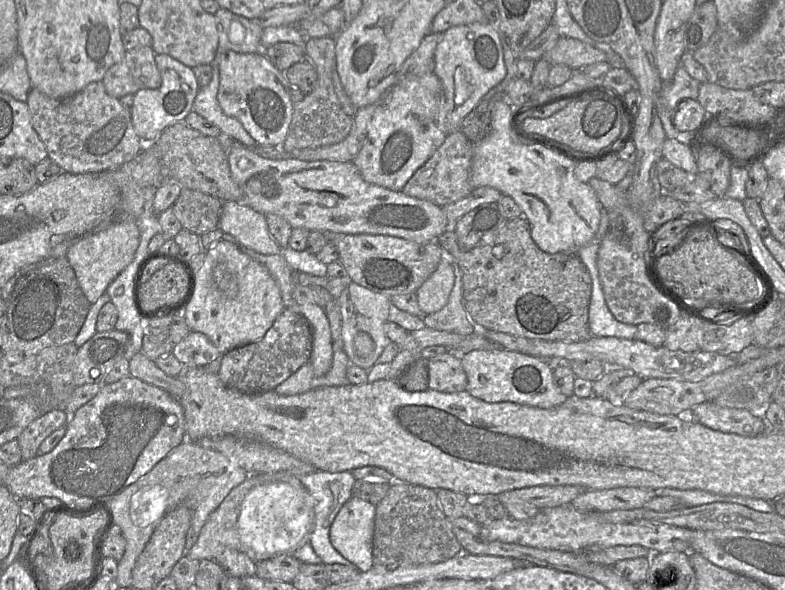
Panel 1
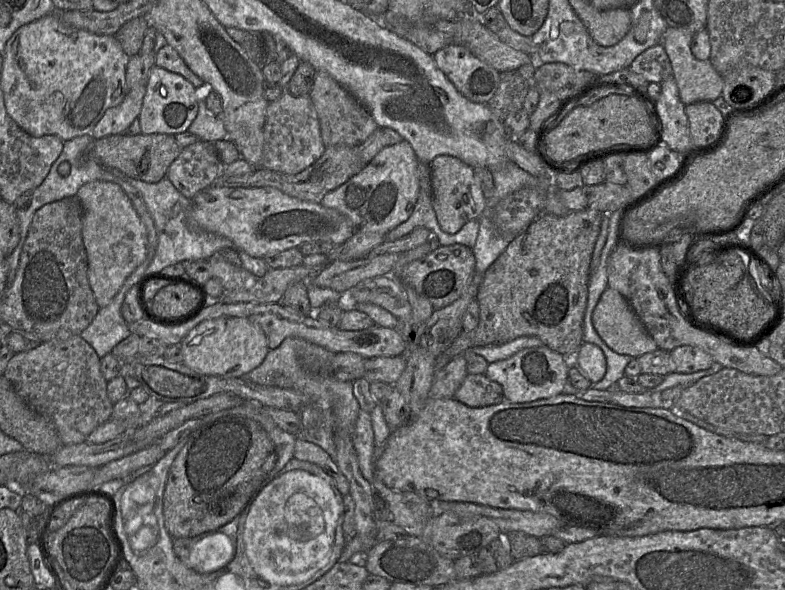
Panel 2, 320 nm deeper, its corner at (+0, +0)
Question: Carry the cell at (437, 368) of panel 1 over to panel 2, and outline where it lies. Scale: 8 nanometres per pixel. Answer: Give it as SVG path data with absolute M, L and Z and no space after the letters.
M467 374L456 390L454 399L470 406L485 407L504 401L502 386L485 374Z

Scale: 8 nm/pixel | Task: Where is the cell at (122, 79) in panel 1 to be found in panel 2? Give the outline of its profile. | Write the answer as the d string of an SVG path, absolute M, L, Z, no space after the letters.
M146 86L130 89L119 105L109 108L104 113L93 130L93 139L125 133L131 123L139 117L145 93Z

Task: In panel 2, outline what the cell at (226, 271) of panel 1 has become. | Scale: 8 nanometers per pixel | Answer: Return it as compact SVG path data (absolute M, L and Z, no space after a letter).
M223 316L204 320L181 341L183 363L204 375L239 378L258 367L269 348L263 330L244 317Z

